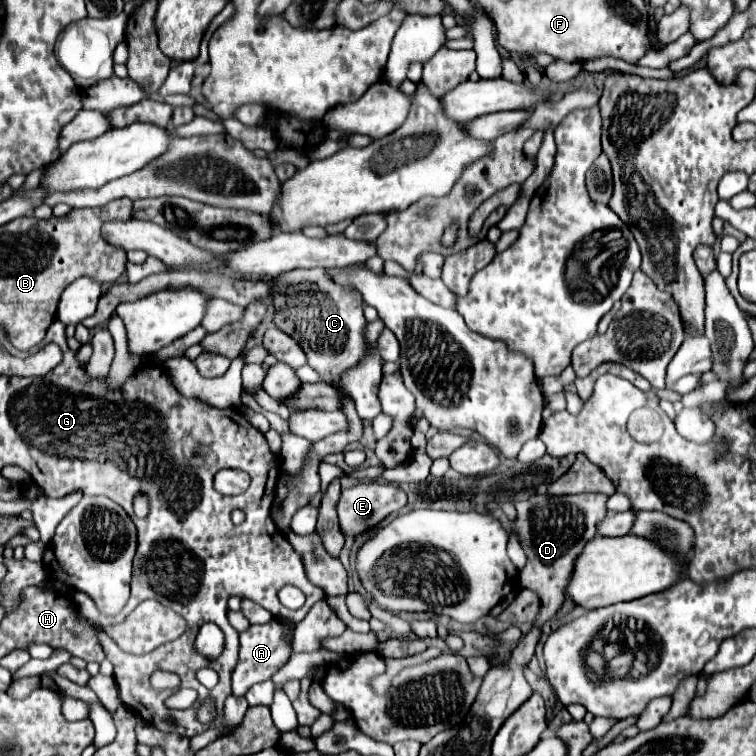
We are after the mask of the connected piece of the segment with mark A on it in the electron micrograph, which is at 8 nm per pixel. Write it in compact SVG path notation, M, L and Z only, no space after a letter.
M273 618L267 624L261 626L251 626L247 632L241 632L241 650L239 650L239 662L233 672L233 694L235 696L245 696L245 692L257 684L269 680L285 662L289 656L289 648L281 638L281 624L277 618Z

